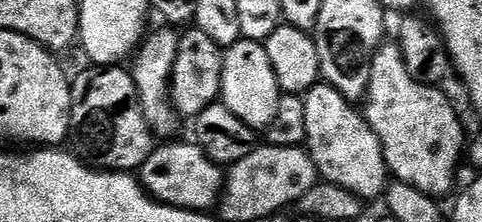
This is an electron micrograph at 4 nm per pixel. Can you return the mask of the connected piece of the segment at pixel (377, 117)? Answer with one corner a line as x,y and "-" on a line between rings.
384,45
374,58
364,114
380,141
389,174
397,182
412,185
436,200
453,189
458,162
464,159
462,123
442,89
420,85
408,73
397,45

